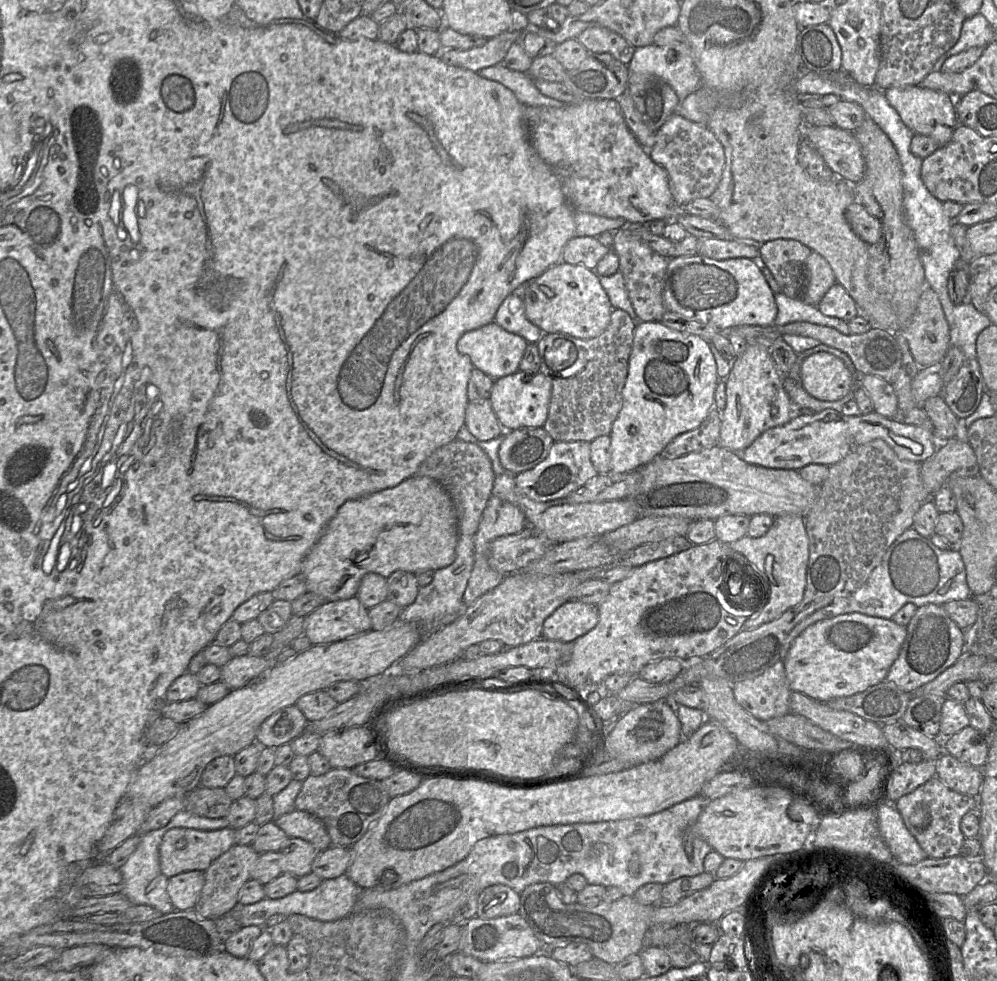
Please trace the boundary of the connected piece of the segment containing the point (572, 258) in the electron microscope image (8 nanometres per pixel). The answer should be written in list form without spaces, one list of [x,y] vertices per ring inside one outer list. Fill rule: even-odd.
[[[574,237],[564,247],[562,262],[594,270],[610,250],[612,248],[602,244],[597,237]]]

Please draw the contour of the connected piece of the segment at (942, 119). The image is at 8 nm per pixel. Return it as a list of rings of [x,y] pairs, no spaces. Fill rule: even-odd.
[[[921,85],[906,88],[888,88],[884,95],[889,104],[898,112],[904,124],[915,134],[932,138],[939,146],[946,145],[959,124],[956,99],[944,92],[925,88]]]

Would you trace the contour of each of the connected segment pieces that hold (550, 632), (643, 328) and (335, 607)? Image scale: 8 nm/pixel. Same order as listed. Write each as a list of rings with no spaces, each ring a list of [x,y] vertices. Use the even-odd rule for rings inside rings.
[[[574,599],[565,602],[545,619],[542,638],[572,643],[597,625],[597,606]]]
[[[660,321],[637,322],[622,406],[609,433],[610,472],[638,470],[660,456],[675,437],[696,429],[714,407],[719,381],[710,341],[673,330]]]
[[[357,596],[325,602],[305,617],[304,634],[312,645],[348,639],[372,629],[368,611]]]

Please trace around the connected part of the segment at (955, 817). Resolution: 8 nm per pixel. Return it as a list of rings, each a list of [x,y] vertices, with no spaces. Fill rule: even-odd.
[[[937,776],[914,791],[900,797],[895,803],[905,826],[930,858],[960,855],[965,837],[960,823],[963,816],[977,808],[977,797],[958,793],[946,786]]]

